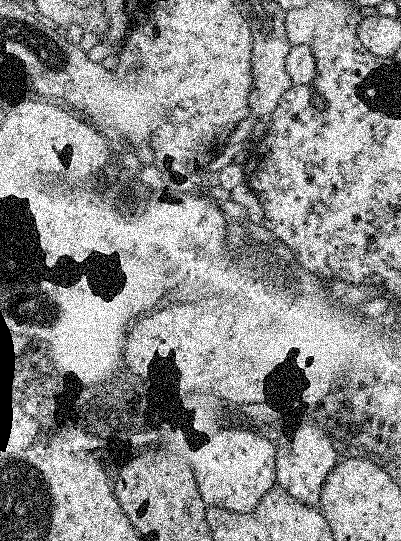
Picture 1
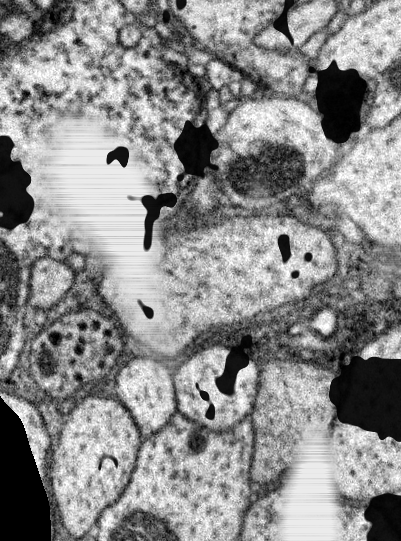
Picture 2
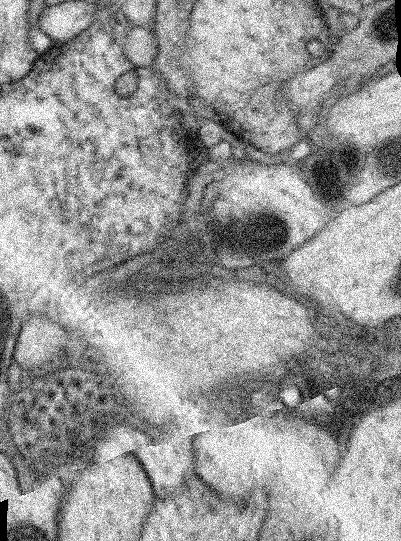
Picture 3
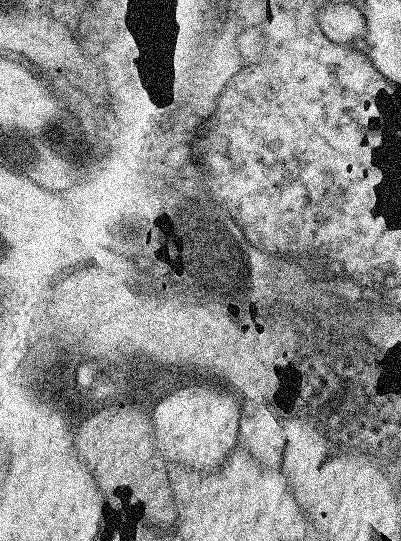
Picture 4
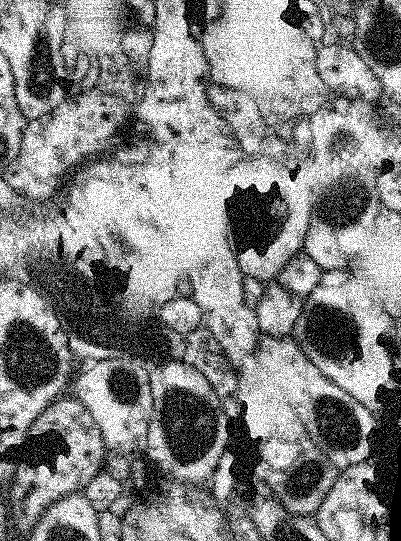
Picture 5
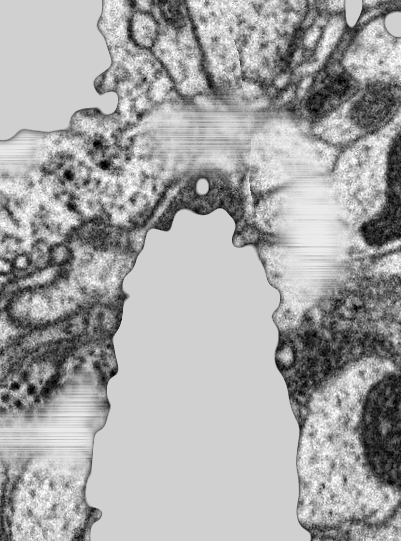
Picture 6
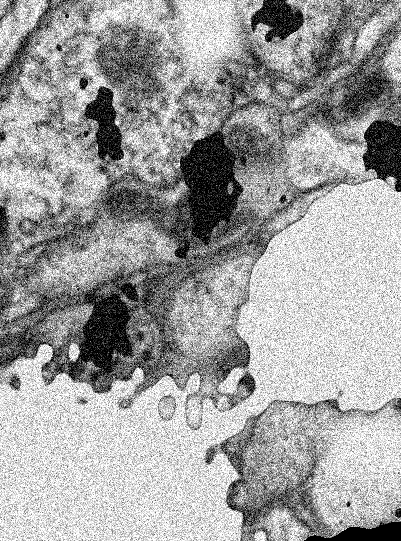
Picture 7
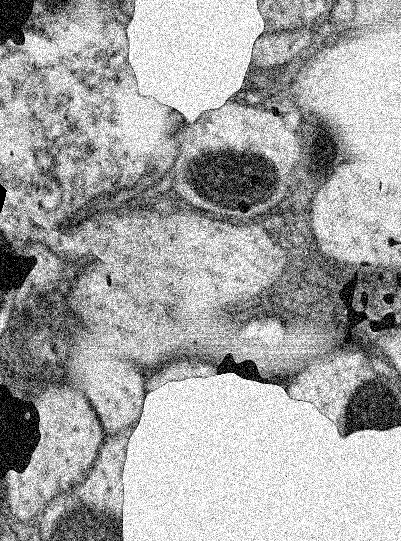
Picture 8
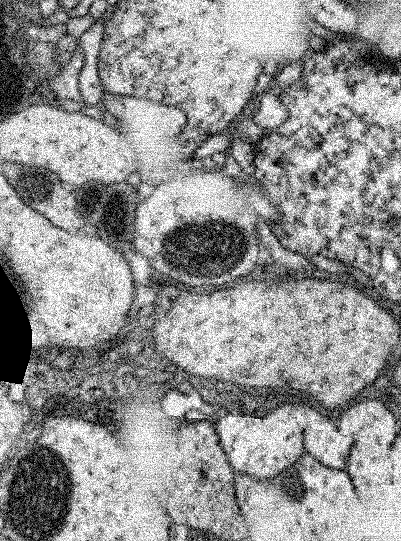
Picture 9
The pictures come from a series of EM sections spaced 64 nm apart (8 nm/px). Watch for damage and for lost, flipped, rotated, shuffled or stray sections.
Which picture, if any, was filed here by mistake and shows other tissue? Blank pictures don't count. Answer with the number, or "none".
5

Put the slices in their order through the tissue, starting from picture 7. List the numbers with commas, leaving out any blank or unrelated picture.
7, 6, 4, 1, 3, 2, 9, 8

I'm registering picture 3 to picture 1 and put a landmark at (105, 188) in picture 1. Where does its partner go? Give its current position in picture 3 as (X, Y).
(346, 156)

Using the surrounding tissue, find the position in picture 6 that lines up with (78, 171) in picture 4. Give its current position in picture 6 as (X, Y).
(317, 126)

